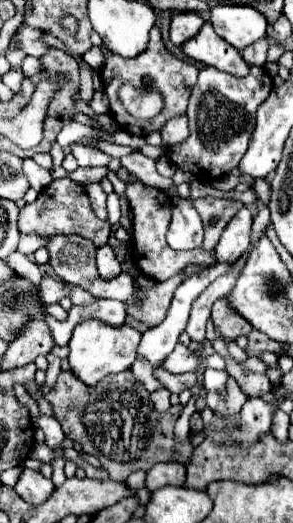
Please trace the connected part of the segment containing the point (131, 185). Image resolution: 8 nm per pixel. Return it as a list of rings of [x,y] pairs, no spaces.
[[[129,174],[129,182],[125,188],[125,194],[131,202],[131,212],[133,212],[133,252],[135,252],[135,264],[139,266],[139,270],[155,280],[167,280],[171,276],[175,276],[179,270],[183,270],[189,264],[207,264],[213,266],[215,254],[213,252],[205,252],[205,250],[191,250],[191,252],[175,252],[173,248],[169,248],[167,240],[165,240],[165,232],[171,220],[171,200],[163,190],[151,188],[147,184],[143,184],[137,176]]]

